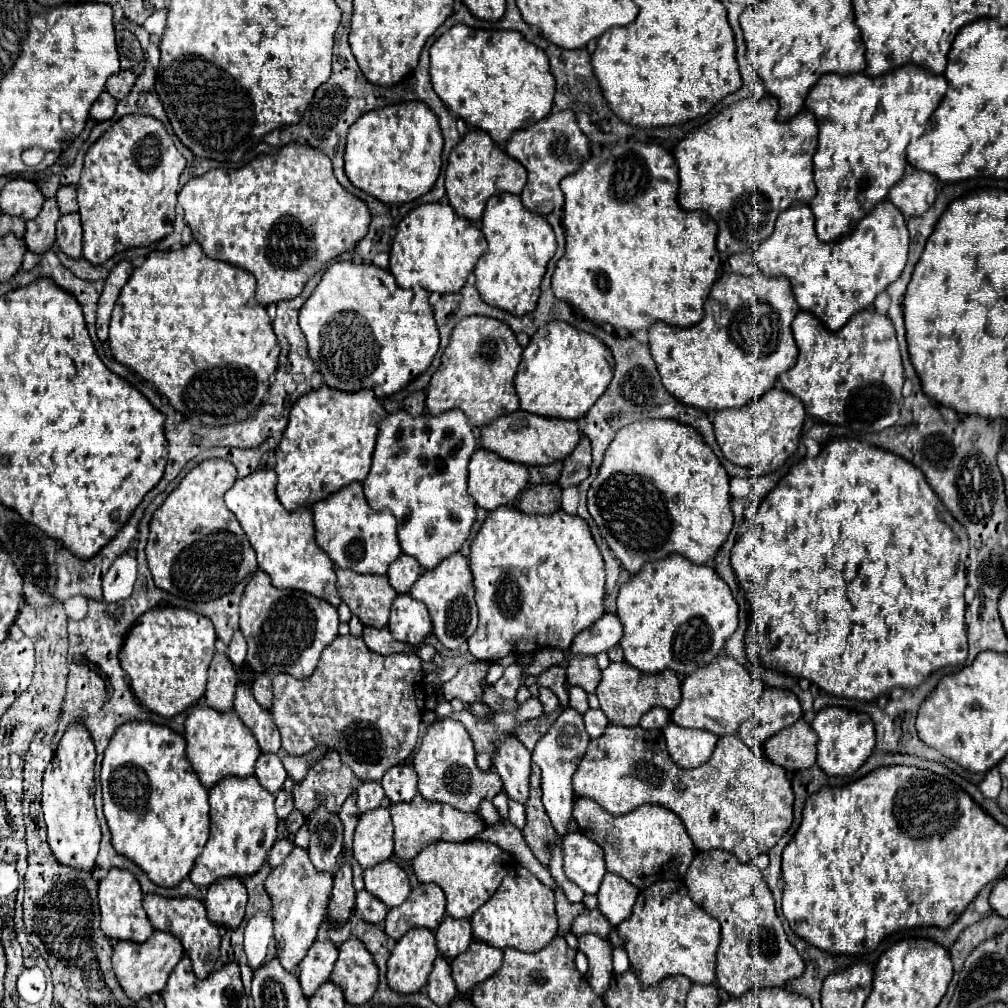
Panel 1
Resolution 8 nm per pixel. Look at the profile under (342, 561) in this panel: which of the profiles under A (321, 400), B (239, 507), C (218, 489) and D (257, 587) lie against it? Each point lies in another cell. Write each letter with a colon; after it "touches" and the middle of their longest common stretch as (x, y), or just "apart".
A: touches (335, 491)
B: touches (317, 543)
C: apart
D: apart

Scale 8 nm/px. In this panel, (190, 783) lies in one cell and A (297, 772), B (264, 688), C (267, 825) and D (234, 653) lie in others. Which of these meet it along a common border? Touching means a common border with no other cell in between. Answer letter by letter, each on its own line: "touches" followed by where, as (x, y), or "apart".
A: apart
B: apart
C: touches (208, 833)
D: apart

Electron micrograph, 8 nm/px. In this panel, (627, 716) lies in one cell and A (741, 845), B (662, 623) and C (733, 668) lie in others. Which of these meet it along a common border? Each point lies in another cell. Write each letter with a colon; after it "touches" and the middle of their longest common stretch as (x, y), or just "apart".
A: touches (623, 724)
B: touches (649, 673)
C: touches (680, 697)

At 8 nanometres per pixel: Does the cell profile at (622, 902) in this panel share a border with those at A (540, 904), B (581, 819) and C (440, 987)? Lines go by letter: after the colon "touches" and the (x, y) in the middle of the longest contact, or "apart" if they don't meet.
A: apart
B: touches (624, 879)
C: apart

